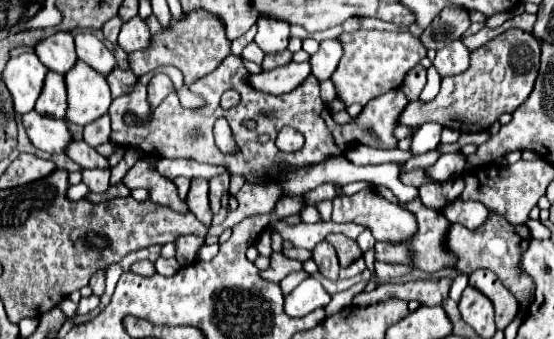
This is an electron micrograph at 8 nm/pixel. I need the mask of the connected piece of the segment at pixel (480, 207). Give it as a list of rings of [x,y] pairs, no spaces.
[[[455,199],[449,205],[443,207],[443,215],[449,221],[461,223],[463,227],[467,227],[469,231],[475,231],[481,227],[481,223],[485,223],[487,219],[487,207],[479,201],[463,201],[463,199]]]

